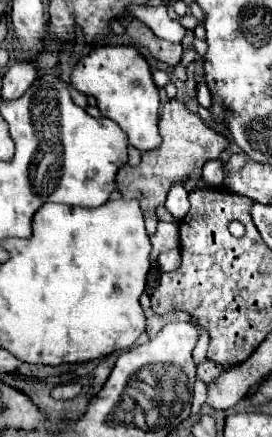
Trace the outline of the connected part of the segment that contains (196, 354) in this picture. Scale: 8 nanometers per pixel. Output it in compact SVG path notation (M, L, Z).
M199 324L196 325L199 329L199 338L193 350L193 360L194 362L196 362L196 364L198 364L198 362L202 362L202 360L207 357L210 338L207 331L202 326L200 326Z

